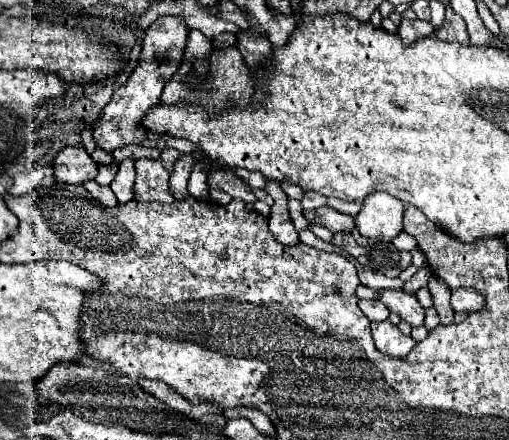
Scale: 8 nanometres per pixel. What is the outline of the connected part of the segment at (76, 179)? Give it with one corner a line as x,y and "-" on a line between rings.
83,146
63,148
57,154
53,168
57,182
65,182
65,184
83,184
87,180
95,180
97,176
97,164

